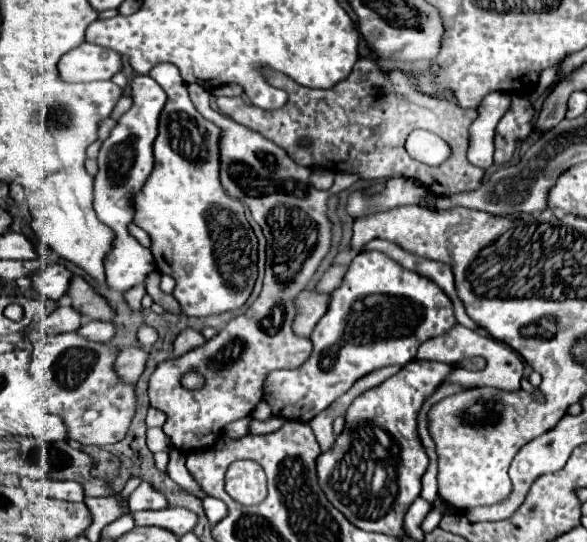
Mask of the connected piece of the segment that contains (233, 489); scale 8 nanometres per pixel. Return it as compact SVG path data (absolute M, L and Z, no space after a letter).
M234 461L225 475L225 490L242 505L256 505L266 499L266 475L255 461Z

